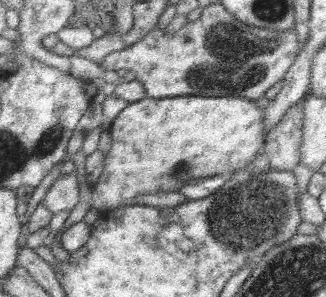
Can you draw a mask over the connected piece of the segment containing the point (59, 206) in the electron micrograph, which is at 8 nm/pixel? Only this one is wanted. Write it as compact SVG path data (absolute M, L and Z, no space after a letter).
M77 173L61 175L45 196L44 204L51 212L70 211L81 201L81 186L77 180Z

